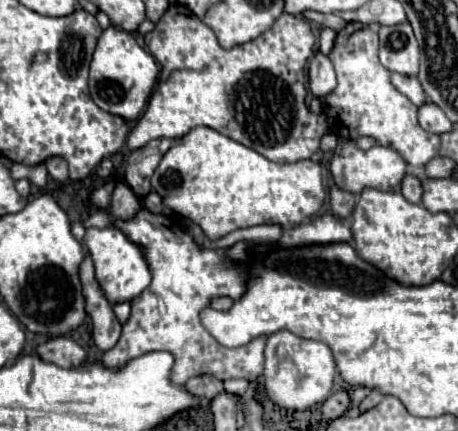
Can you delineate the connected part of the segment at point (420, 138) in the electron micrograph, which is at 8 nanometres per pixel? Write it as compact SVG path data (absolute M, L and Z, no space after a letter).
M347 23L347 27L337 33L335 47L329 55L337 73L337 87L323 99L327 107L329 129L341 137L345 133L345 137L349 139L369 135L379 145L395 149L409 165L423 167L437 155L441 139L439 135L419 127L417 107L409 103L409 99L405 99L405 95L401 95L389 83L389 71L379 63L377 57L379 49L377 31L379 31L377 23L371 25Z

